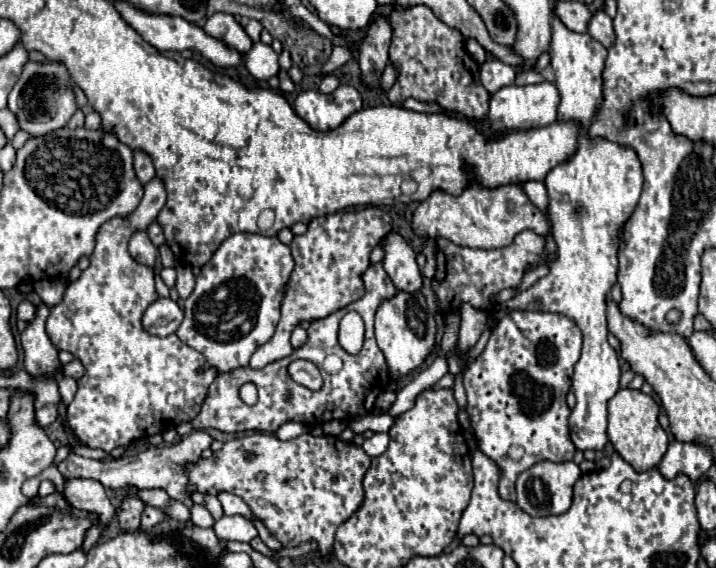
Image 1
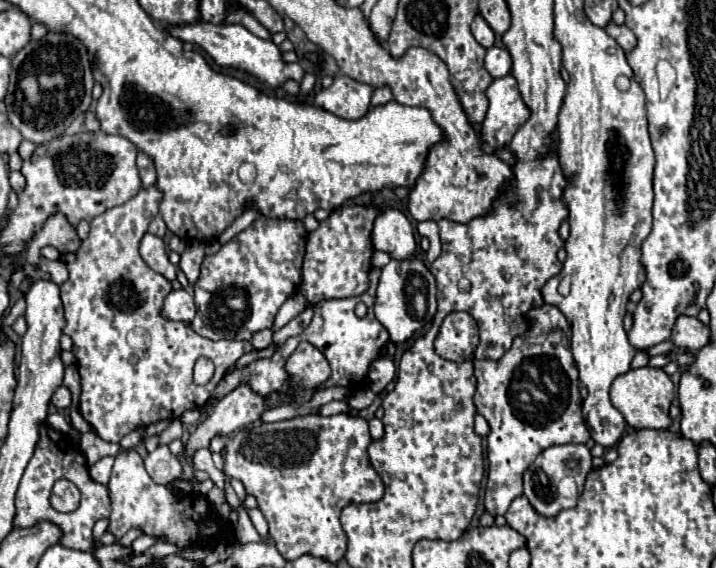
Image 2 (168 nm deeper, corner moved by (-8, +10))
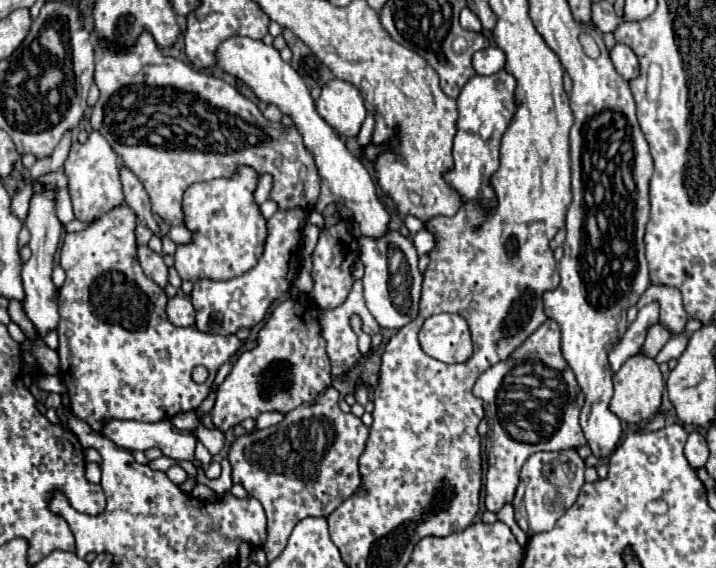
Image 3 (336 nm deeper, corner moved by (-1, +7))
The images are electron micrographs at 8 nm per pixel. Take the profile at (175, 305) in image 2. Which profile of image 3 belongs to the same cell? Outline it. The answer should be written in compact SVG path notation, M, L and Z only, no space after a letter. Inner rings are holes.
M175 295L167 301L167 317L177 327L191 327L195 323L195 311L187 295Z

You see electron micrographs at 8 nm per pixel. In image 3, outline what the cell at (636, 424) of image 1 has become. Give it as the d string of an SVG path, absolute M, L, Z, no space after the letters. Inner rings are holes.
M637 353L635 357L627 359L623 363L623 367L617 373L613 373L613 385L615 385L615 393L613 393L609 409L621 421L627 421L627 423L649 421L659 411L665 381L661 377L661 371L659 371L659 365L655 363L655 359L649 359L643 353Z

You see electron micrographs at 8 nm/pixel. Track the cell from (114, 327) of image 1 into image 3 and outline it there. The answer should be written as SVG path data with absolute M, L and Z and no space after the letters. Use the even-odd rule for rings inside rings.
M119 205L115 209L111 209L109 213L105 213L103 217L99 217L97 221L93 221L85 231L79 231L79 233L67 233L65 241L63 241L63 247L61 247L61 255L59 255L59 265L63 261L63 269L67 273L67 279L63 283L63 287L59 289L59 315L61 315L61 321L59 321L59 327L57 327L57 335L59 335L59 359L61 359L61 367L59 367L59 377L61 381L65 383L67 387L67 393L69 393L69 399L71 399L71 413L85 421L95 433L101 433L105 423L107 421L113 421L113 419L121 419L121 421L149 421L149 423L155 423L155 421L161 421L161 419L171 419L173 415L177 413L183 413L183 411L195 411L203 399L209 395L209 389L215 381L215 375L219 371L219 367L241 347L241 341L235 337L235 335L229 335L229 337L221 337L221 335L211 335L211 333L199 333L195 327L175 327L167 315L165 315L165 303L167 303L167 295L165 291L155 283L151 281L149 277L145 277L139 261L137 261L137 241L135 241L135 225L137 225L137 215L133 213L133 209L129 209L127 205ZM197 365L203 365L209 369L209 377L203 385L197 385L193 383L191 379L191 371L193 367Z

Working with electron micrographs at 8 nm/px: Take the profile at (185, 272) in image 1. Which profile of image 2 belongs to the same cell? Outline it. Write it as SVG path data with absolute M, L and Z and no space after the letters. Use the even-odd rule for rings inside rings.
M188 242L186 250L180 254L180 262L178 268L184 270L186 278L190 284L194 284L198 280L200 274L200 264L204 260L204 244L202 242Z

